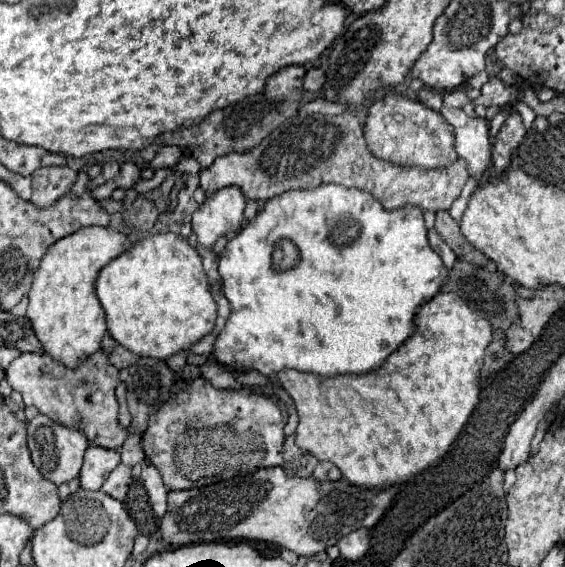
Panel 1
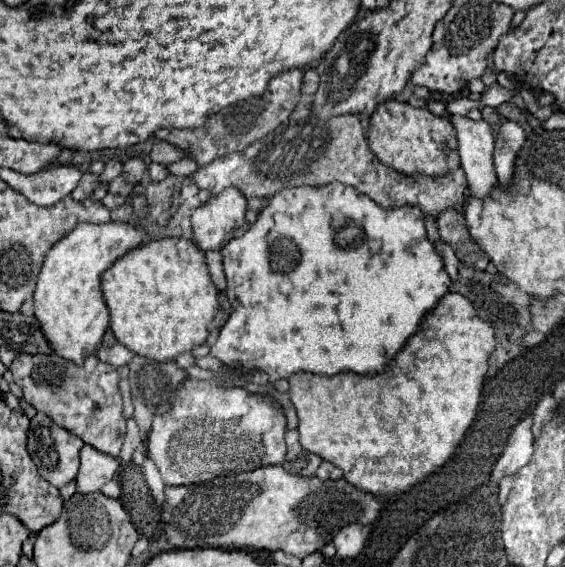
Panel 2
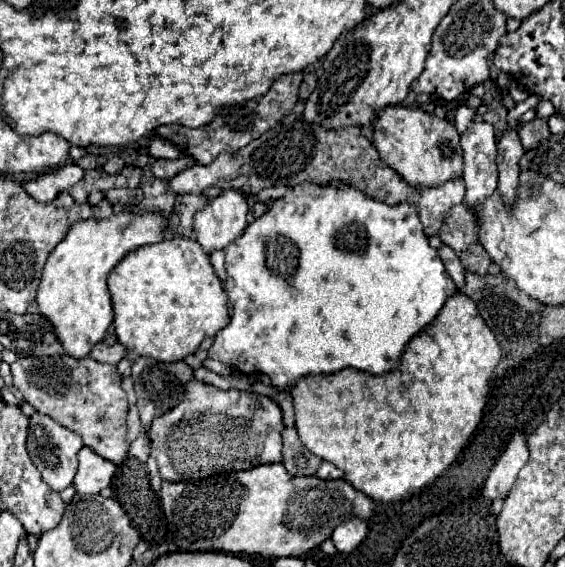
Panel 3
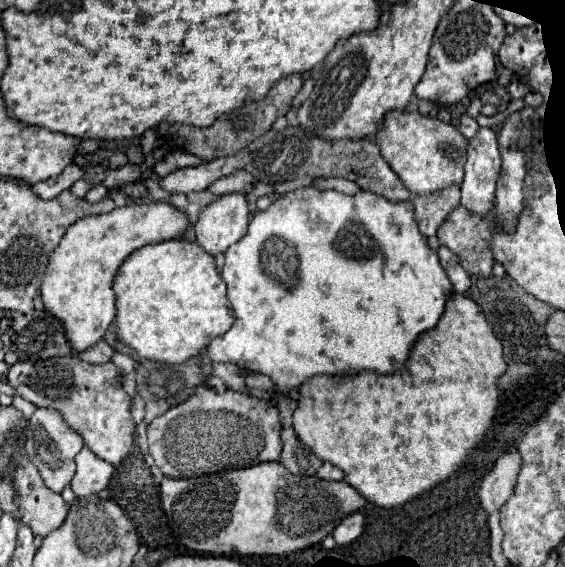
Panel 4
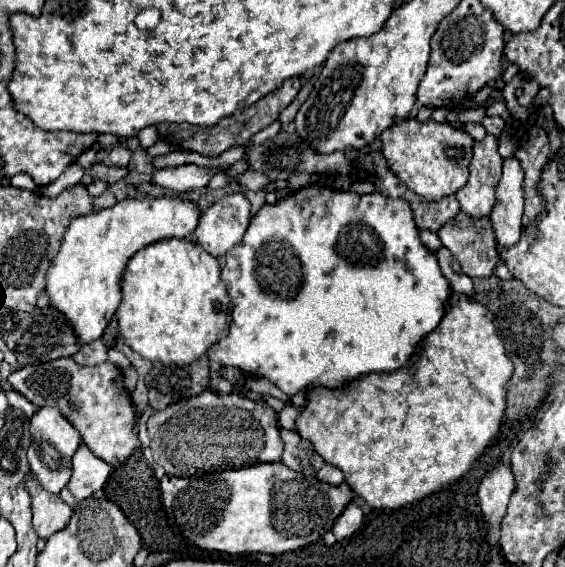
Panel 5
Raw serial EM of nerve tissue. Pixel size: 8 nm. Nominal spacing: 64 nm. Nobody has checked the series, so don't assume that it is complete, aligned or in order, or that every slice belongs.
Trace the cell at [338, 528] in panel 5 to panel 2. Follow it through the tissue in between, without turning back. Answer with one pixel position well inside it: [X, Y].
[350, 543]

